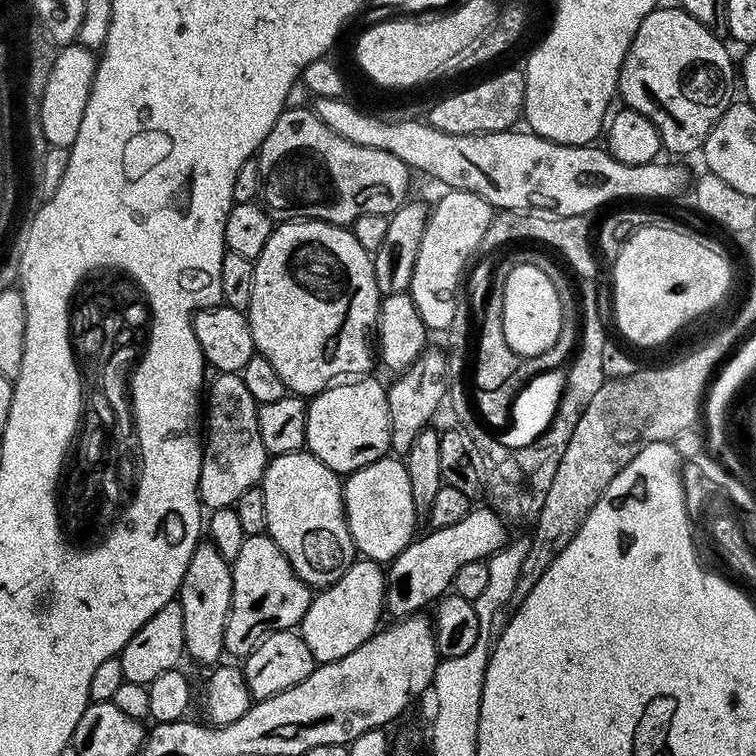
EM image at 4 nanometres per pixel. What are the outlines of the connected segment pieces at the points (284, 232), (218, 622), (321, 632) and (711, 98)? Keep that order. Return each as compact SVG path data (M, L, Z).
M292 218L287 222L288 224L277 223L273 227L270 238L266 242L266 246L262 246L262 254L257 256L254 261L254 294L250 294L250 306L246 313L248 321L250 322L250 330L254 334L254 342L256 343L256 350L259 355L266 358L266 362L270 362L270 366L274 366L274 370L278 370L278 378L282 378L285 389L289 393L295 394L301 398L311 398L317 392L321 392L323 388L329 387L333 382L339 381L341 378L360 378L372 368L372 360L374 364L374 333L376 331L376 319L380 317L380 301L382 299L380 291L378 290L378 282L374 278L374 266L372 265L372 256L359 244L358 238L354 238L354 234L347 228L338 224L327 224L324 220L305 220L303 218Z
M201 542L196 545L194 554L186 566L186 574L180 583L178 602L182 606L184 623L184 646L187 655L193 656L200 664L215 665L225 655L224 627L232 601L232 565L212 545Z
M360 558L348 567L338 582L319 589L313 595L306 614L300 620L298 631L306 646L310 646L310 654L317 662L329 664L338 658L346 658L350 650L358 650L362 642L375 634L381 623L380 612L382 616L385 611L385 583L385 569L377 561Z
M657 6L638 26L630 42L630 50L622 62L618 85L619 99L624 99L623 103L638 114L650 118L650 122L654 122L658 130L661 145L667 151L669 148L680 156L687 152L699 153L703 149L704 140L730 103L728 87L732 84L734 63L726 54L723 39L712 32L715 31L709 25L698 22L698 18L694 18L679 6Z

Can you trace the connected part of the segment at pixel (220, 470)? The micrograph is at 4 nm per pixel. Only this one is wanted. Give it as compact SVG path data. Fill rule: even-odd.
M222 372L206 388L206 431L202 436L204 457L200 467L200 499L209 509L235 505L246 490L263 481L269 454L258 434L258 405L250 390L246 390L243 375Z

